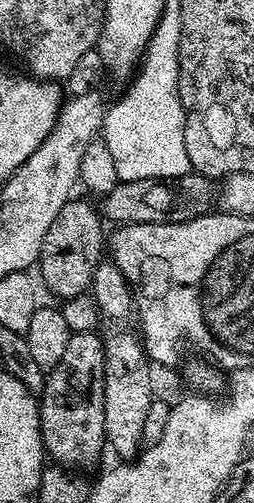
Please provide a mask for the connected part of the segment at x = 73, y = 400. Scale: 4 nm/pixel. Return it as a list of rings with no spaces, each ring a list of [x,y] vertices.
[[[94,331],[71,333],[68,348],[64,350],[64,359],[45,374],[45,385],[40,392],[38,414],[42,428],[42,444],[47,458],[50,457],[55,466],[69,467],[74,471],[90,469],[102,457],[102,448],[107,448],[104,431],[104,347],[102,337]]]

